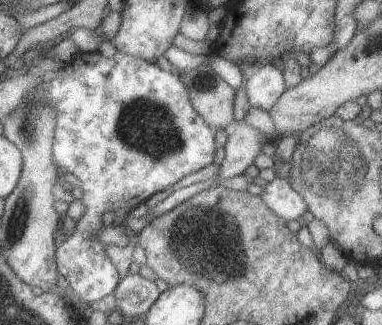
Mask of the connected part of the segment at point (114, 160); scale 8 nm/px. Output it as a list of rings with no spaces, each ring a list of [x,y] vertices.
[[[80,51],[69,65],[67,70],[59,71],[54,81],[45,84],[45,100],[58,108],[56,159],[63,170],[79,178],[86,192],[81,200],[87,209],[76,232],[59,244],[58,262],[61,274],[71,284],[70,289],[89,304],[96,304],[115,293],[123,280],[108,255],[107,245],[98,239],[98,233],[109,226],[111,212],[121,207],[133,210],[157,192],[213,163],[216,128],[209,126],[192,105],[187,84],[179,80],[177,71],[165,71],[155,62],[121,52],[107,58],[100,52]]]

